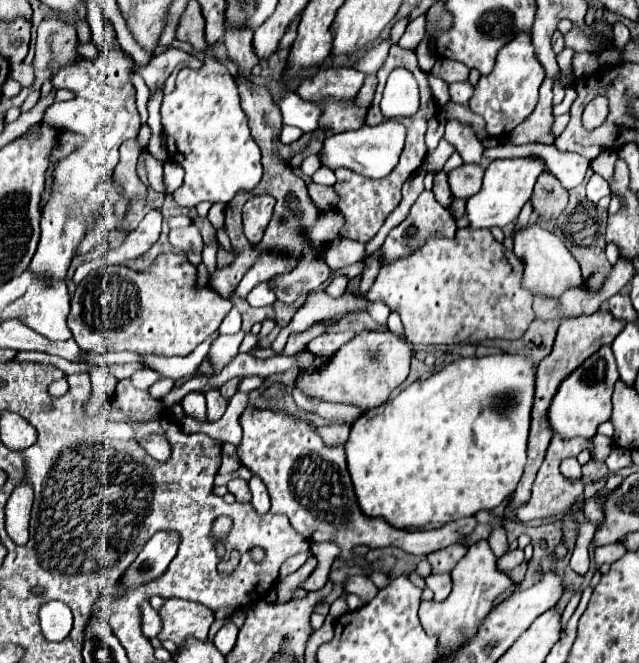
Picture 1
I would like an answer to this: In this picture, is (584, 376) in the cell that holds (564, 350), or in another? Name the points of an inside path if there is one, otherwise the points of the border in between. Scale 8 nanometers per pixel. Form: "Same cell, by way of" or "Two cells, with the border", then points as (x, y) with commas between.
Two cells, with the border (552, 399), (557, 394), (561, 383), (566, 381), (567, 377), (570, 377), (575, 369), (578, 369), (593, 353), (599, 351), (601, 347), (611, 346)

